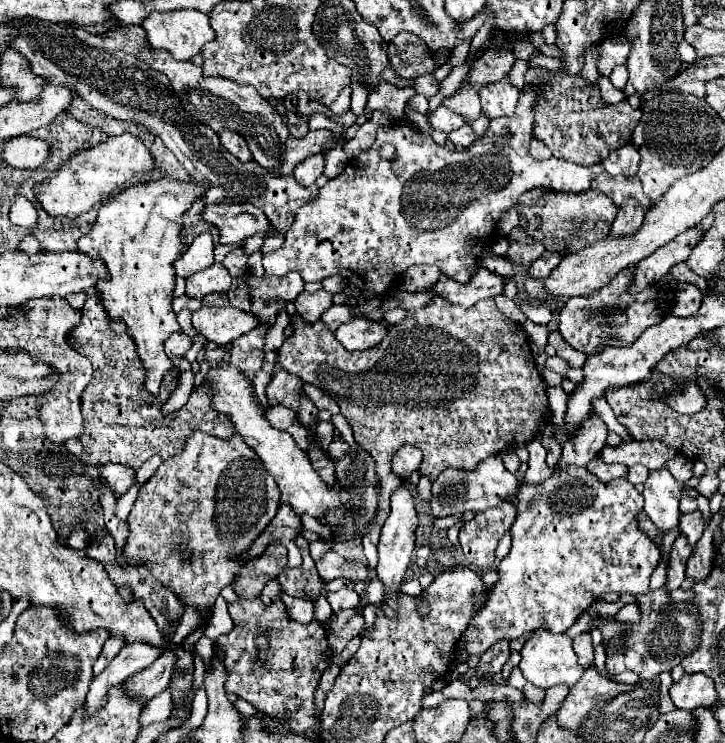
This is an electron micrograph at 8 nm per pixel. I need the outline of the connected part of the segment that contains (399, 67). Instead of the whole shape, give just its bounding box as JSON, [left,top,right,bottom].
[387,33,435,79]

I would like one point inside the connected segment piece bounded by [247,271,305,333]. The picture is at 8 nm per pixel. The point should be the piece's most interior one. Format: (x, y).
(268, 295)

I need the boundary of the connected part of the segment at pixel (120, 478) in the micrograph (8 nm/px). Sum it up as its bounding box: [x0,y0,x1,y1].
[99,463,135,493]

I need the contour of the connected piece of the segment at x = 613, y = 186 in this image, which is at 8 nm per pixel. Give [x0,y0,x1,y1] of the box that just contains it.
[589,173,653,209]

